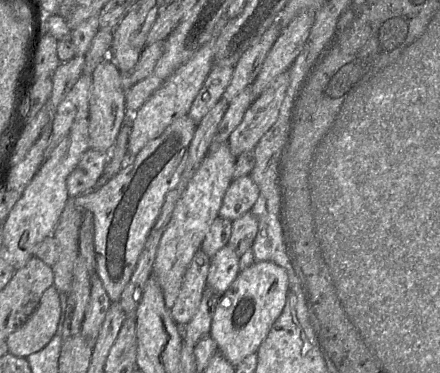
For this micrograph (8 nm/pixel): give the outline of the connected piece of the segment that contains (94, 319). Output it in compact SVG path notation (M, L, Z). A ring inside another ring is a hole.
M97 273L92 275L90 298L81 327L81 334L94 347L112 302Z

